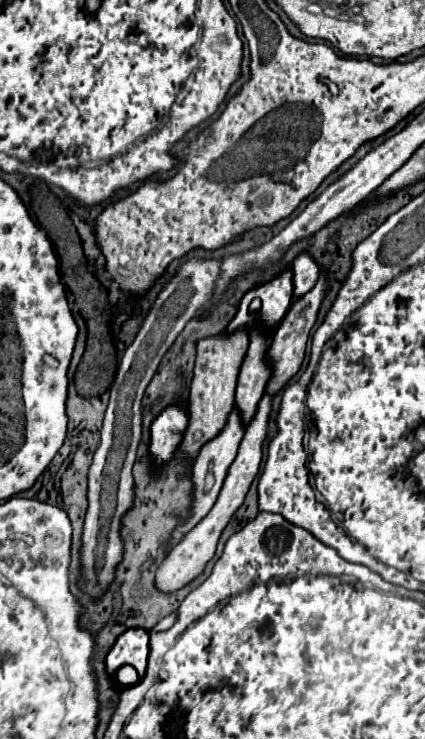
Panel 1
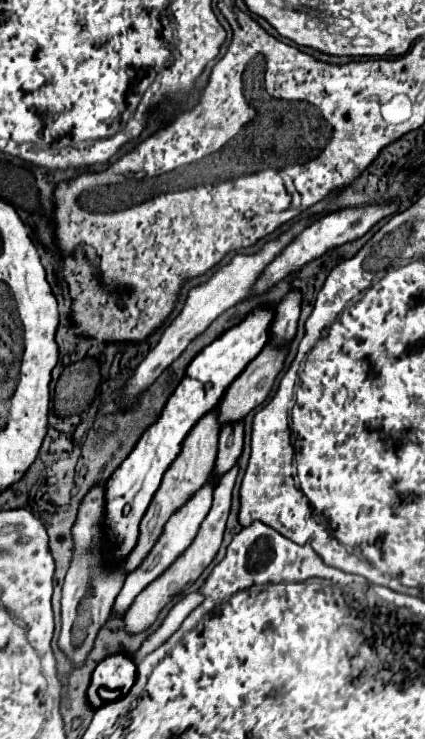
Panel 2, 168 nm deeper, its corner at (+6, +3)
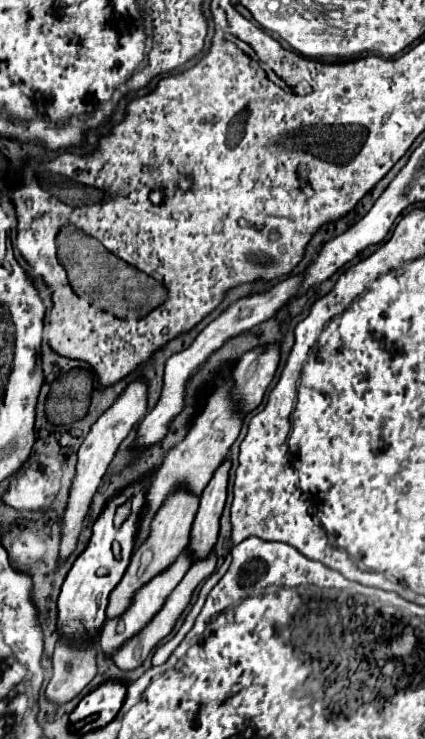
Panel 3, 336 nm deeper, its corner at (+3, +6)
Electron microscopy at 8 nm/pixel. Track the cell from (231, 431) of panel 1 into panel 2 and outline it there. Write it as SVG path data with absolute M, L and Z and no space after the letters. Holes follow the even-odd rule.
M208 480L204 484L204 488L200 488L176 514L172 514L172 518L164 526L162 536L158 538L156 546L152 548L152 552L148 554L148 558L144 560L144 564L126 576L126 582L124 582L124 586L122 586L116 602L114 602L112 618L124 618L124 614L128 612L128 606L134 602L134 598L140 594L140 590L144 590L144 586L148 586L152 580L156 580L160 574L164 574L164 570L168 570L168 566L172 566L172 562L176 562L176 558L180 558L180 554L184 554L184 550L194 542L194 538L196 538L196 534L200 530L200 524L206 518L210 506L212 506L212 492L214 492L214 486Z

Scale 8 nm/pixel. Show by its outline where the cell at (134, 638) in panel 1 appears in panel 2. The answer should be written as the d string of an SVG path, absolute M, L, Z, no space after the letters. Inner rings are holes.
M114 654L108 656L104 662L100 662L92 674L92 682L88 688L88 700L92 706L100 708L100 698L98 690L108 688L108 690L120 690L122 696L128 694L136 680L136 666L126 654Z

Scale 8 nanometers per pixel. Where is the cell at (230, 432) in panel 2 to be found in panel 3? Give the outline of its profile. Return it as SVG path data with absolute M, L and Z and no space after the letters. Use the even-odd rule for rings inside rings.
M223 461L219 469L215 469L211 481L201 493L201 505L191 529L191 551L193 559L201 559L209 555L217 541L219 533L219 517L227 499L227 479L229 479L231 461Z

